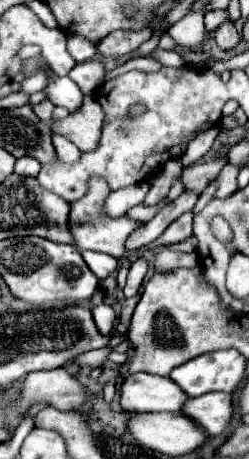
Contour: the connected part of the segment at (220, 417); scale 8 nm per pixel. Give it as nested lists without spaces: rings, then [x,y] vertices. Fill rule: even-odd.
[[[206,393],[202,397],[188,399],[182,413],[196,421],[210,437],[222,435],[232,423],[232,395],[230,393]]]

